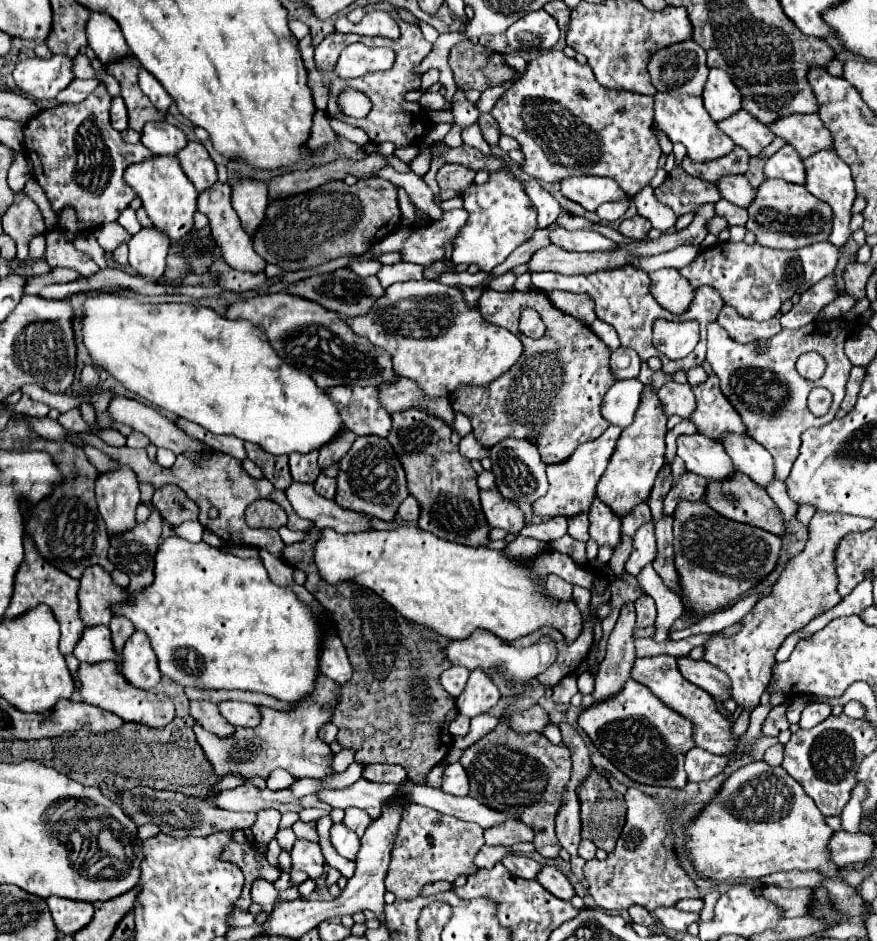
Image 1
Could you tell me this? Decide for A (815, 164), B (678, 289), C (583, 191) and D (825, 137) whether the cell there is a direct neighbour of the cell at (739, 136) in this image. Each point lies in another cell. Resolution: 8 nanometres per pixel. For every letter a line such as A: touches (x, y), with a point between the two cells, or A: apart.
A: apart
B: apart
C: apart
D: touches (772, 131)

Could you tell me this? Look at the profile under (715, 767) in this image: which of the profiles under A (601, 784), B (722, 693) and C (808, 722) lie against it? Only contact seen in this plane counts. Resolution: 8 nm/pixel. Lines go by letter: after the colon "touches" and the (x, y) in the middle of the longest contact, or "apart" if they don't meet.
A: apart
B: apart
C: apart

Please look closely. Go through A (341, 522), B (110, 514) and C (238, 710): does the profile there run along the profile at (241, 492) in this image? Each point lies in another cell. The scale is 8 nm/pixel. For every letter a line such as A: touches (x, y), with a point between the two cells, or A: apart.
A: touches (296, 512)
B: touches (131, 470)
C: apart

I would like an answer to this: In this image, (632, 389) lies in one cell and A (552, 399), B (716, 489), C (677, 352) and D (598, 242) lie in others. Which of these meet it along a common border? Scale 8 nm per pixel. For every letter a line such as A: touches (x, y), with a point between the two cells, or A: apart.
A: touches (601, 404)
B: apart
C: apart
D: apart

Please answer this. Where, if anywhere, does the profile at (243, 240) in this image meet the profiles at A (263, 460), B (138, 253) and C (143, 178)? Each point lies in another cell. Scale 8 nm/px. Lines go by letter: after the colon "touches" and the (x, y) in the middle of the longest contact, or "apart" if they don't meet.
A: apart
B: apart
C: touches (197, 202)

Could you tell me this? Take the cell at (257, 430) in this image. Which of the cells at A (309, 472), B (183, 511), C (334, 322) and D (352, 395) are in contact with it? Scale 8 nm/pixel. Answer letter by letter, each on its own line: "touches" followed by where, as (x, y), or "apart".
A: touches (304, 454)
B: apart
C: touches (275, 350)
D: touches (336, 406)

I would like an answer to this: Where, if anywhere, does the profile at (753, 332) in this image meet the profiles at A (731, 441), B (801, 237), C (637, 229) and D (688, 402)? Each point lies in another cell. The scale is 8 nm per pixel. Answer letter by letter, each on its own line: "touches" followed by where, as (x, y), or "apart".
A: apart
B: apart
C: apart
D: apart

